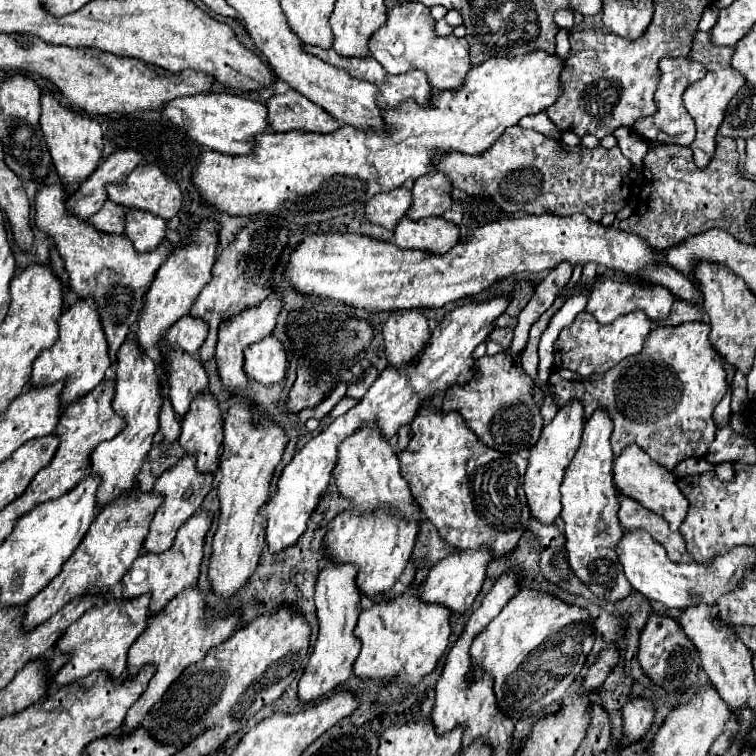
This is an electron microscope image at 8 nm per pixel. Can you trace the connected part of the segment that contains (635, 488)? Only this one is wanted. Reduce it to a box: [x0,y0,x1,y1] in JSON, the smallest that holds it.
[613,446,687,530]

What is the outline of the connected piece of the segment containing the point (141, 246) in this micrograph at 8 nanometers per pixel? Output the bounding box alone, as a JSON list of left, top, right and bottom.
[125,210,165,252]

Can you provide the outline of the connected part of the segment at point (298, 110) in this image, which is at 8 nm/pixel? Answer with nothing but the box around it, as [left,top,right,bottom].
[267,90,339,134]

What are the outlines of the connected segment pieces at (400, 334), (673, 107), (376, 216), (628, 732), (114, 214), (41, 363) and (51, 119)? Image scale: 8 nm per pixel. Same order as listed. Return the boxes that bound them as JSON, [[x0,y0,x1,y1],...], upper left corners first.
[[383,310,429,370],[633,58,705,140],[365,186,411,230],[621,700,653,746],[89,200,129,234],[29,300,111,406],[41,92,103,190]]

